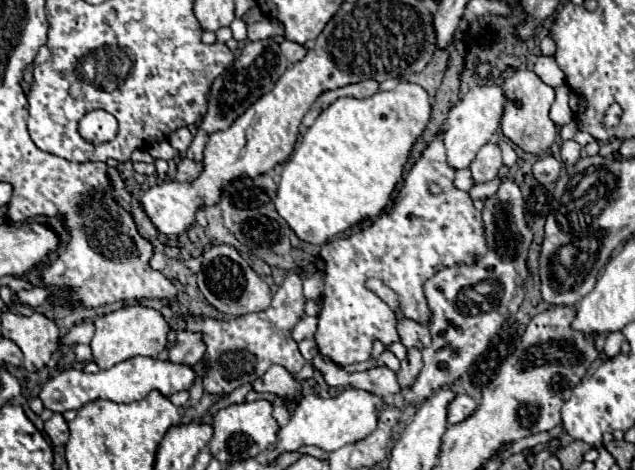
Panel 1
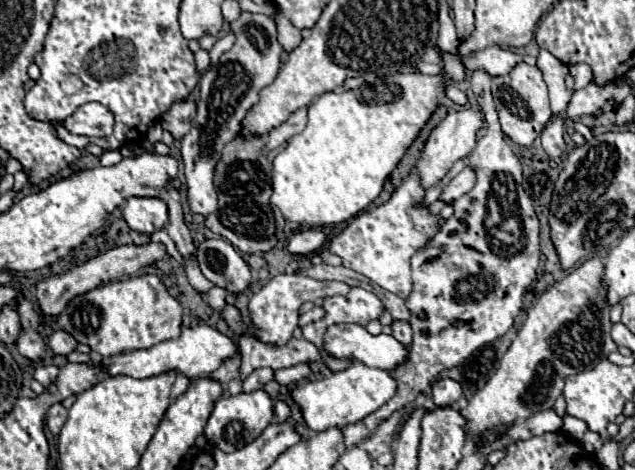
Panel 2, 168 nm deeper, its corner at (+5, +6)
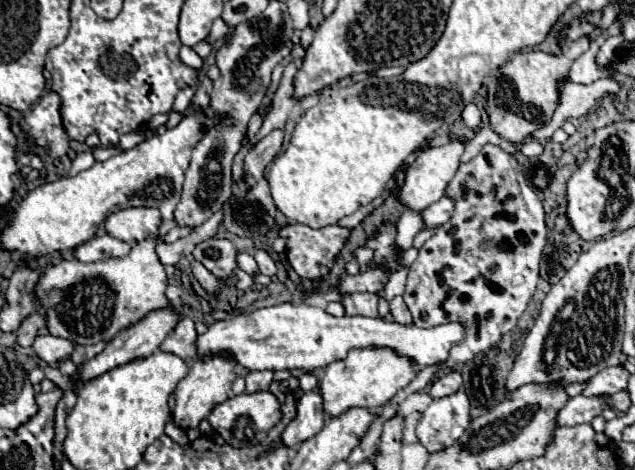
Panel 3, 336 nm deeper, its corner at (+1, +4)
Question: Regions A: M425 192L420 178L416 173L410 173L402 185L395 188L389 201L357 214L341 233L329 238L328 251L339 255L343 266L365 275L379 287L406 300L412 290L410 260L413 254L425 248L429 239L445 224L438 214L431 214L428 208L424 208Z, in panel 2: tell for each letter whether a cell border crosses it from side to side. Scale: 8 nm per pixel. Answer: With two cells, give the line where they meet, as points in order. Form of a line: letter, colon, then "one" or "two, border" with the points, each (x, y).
A: one

